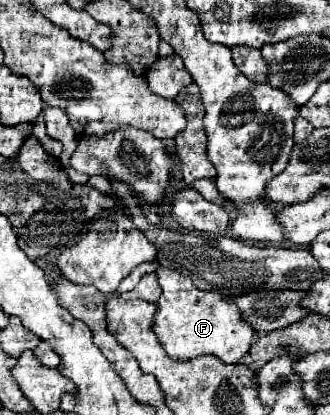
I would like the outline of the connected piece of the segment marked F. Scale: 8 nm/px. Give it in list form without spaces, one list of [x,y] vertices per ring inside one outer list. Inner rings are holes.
[[[157,269],[159,285],[163,293],[157,301],[157,313],[153,319],[153,333],[171,359],[189,361],[201,355],[215,355],[223,363],[237,363],[253,341],[253,329],[241,319],[235,303],[223,299],[215,291],[201,291],[195,283],[171,269]]]

